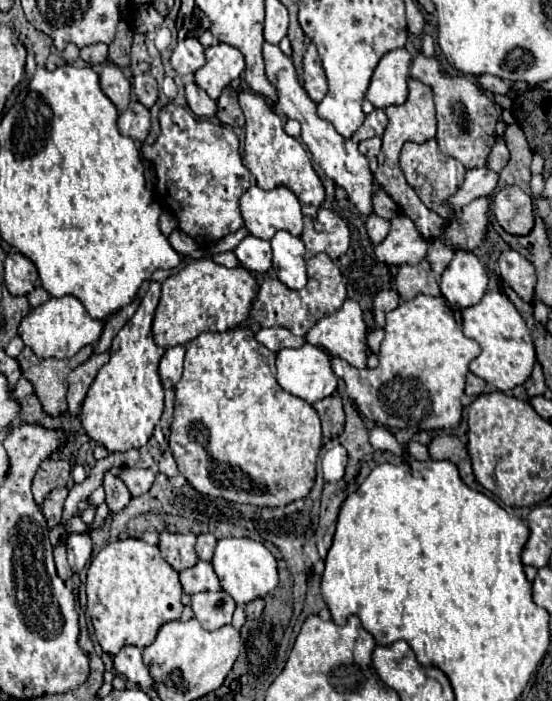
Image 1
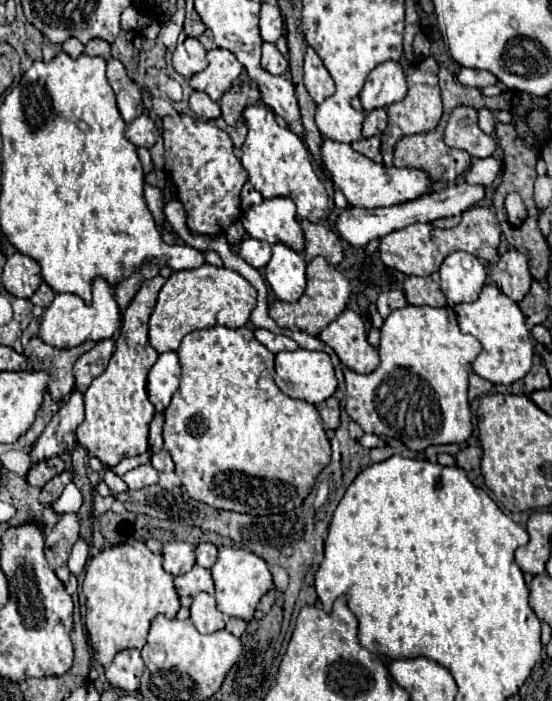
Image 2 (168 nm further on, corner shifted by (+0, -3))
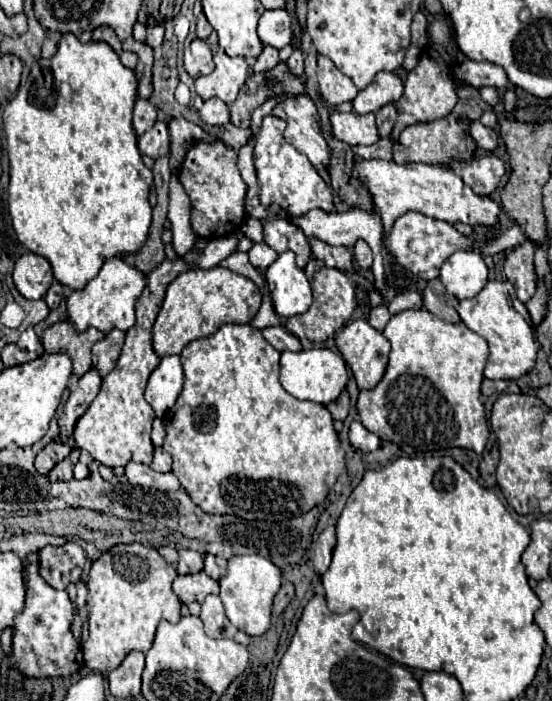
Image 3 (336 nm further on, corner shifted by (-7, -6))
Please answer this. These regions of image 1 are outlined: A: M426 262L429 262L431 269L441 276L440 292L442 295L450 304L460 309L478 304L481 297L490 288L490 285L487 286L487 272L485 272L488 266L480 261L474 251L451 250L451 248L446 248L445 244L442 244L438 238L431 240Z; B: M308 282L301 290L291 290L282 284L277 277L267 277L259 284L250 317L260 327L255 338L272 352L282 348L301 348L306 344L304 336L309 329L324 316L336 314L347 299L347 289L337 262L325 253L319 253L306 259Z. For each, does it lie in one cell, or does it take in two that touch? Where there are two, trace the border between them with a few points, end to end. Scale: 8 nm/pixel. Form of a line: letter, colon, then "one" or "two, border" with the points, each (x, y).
A: two, border (455, 251), (448, 263), (441, 275)
B: two, border (260, 327), (280, 325), (286, 327), (294, 335), (303, 337)

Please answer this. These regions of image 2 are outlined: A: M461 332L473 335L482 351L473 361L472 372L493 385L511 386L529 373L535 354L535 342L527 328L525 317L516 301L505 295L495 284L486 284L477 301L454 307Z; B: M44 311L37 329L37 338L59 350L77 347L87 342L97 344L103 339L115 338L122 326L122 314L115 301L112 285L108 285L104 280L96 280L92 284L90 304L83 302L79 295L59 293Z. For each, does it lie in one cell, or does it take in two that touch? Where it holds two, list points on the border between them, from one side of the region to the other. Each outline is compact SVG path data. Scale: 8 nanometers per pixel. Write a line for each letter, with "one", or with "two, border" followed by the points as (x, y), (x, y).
A: one
B: one

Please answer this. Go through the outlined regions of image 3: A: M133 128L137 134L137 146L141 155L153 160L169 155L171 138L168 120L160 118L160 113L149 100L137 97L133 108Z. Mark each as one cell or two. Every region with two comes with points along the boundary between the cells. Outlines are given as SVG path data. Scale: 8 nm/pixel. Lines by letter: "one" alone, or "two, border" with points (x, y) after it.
A: two, border (159, 118), (149, 129), (137, 137)

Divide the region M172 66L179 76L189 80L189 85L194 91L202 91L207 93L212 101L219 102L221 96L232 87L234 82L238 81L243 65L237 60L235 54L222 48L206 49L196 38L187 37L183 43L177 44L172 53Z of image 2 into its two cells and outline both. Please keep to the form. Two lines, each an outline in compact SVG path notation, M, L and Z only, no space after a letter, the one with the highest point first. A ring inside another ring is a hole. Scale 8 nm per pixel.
M187 37L181 45L177 44L174 47L172 66L179 76L190 80L195 73L200 73L207 68L206 49L198 39Z
M211 49L206 52L206 57L207 68L195 73L188 82L192 90L207 93L212 101L219 102L221 96L238 81L244 67L227 49Z

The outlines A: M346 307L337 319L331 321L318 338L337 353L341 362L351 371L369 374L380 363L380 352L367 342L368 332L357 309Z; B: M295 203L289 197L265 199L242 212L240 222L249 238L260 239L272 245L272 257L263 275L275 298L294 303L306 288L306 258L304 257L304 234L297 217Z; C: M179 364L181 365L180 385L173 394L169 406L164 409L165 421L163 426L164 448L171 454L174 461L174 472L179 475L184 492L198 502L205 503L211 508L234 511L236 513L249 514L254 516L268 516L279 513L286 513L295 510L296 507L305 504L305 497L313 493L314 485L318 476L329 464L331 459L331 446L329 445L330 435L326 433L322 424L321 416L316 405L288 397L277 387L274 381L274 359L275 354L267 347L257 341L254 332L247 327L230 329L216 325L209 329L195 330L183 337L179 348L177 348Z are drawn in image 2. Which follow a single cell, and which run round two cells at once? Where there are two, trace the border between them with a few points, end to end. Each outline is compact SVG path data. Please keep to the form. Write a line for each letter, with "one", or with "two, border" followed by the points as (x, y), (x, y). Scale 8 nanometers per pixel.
A: one
B: two, border (272, 245), (282, 242), (295, 250), (303, 252)
C: one

